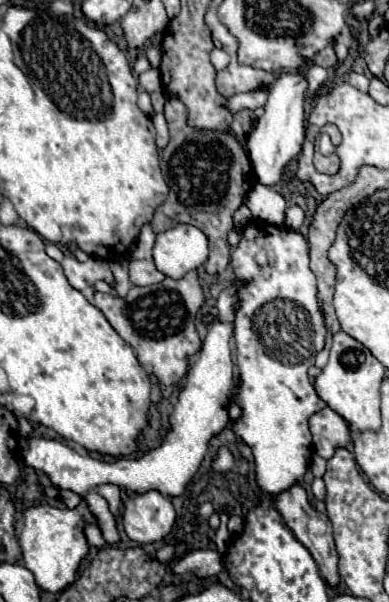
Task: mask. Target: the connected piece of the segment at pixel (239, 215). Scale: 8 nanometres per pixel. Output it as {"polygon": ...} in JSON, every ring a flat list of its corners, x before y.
{"polygon":[[240,205,236,211,234,211,234,227,240,231,248,221,252,219,250,215,250,209,246,205]]}

